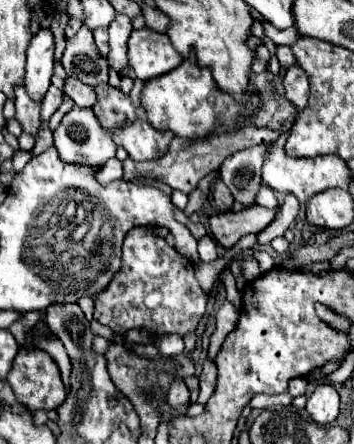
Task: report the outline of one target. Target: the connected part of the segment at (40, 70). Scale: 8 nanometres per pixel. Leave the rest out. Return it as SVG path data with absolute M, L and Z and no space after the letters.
M42 28L32 36L26 52L26 90L32 100L42 100L54 74L54 34Z

